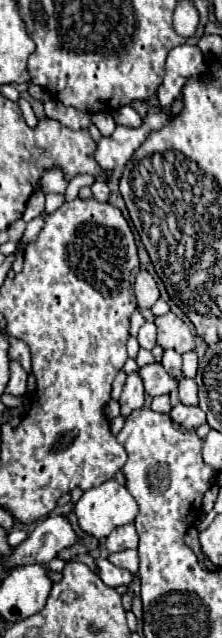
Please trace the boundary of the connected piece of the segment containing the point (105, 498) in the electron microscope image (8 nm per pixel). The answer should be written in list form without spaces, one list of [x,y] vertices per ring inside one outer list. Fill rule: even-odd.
[[[108,480],[82,494],[74,506],[80,528],[94,536],[106,538],[114,528],[134,524],[138,516],[138,504],[130,492],[116,480]]]

